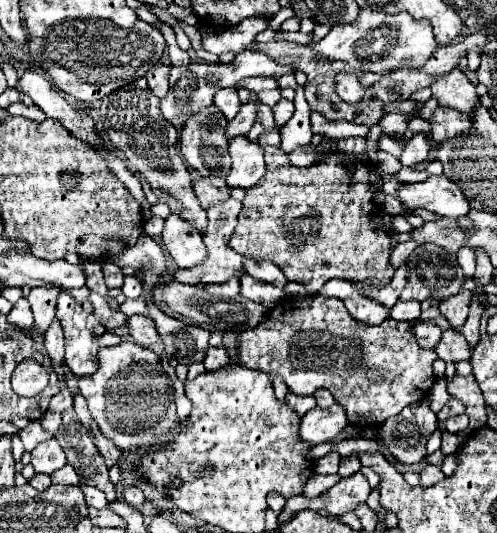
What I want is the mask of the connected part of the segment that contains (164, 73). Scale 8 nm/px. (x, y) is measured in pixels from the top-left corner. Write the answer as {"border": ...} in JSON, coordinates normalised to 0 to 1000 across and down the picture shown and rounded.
{"border":[[[316,120],[292,146],[296,146],[300,165],[312,180],[328,184],[336,176],[336,169],[340,169],[340,124]]]}

